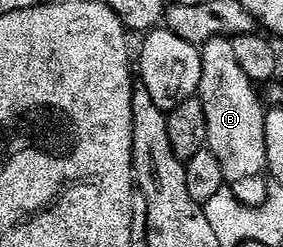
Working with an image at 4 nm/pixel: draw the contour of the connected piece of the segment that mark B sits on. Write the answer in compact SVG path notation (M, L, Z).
M221 36L212 38L207 44L201 45L202 77L198 87L197 99L204 106L204 118L208 118L208 138L206 148L216 154L216 162L224 170L224 178L231 185L239 186L245 180L254 180L261 172L267 171L266 166L266 113L259 89L254 81L240 70L240 61L236 58L233 39Z

